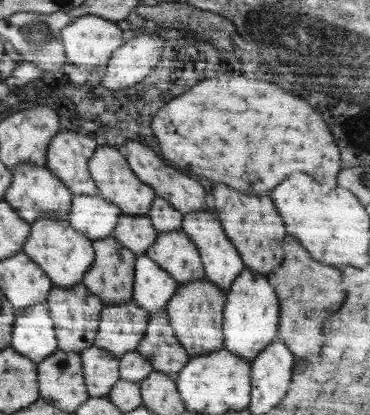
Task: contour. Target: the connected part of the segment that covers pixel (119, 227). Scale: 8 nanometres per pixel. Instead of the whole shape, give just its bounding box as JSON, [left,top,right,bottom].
[112,215,158,258]

